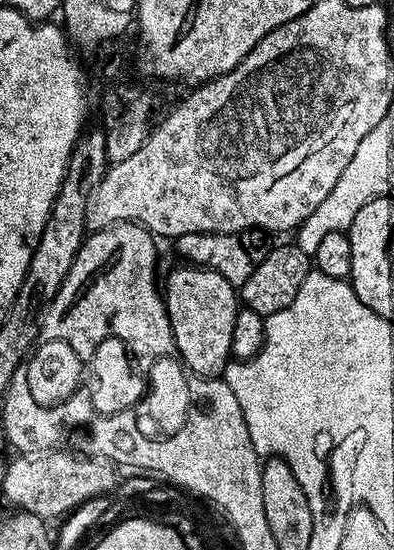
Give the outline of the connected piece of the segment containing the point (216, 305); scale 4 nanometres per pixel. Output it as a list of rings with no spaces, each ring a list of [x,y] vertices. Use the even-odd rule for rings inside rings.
[[[183,264],[165,282],[165,301],[175,349],[182,364],[200,379],[218,378],[232,361],[231,345],[235,342],[235,321],[239,318],[241,302],[236,287],[212,270]]]

